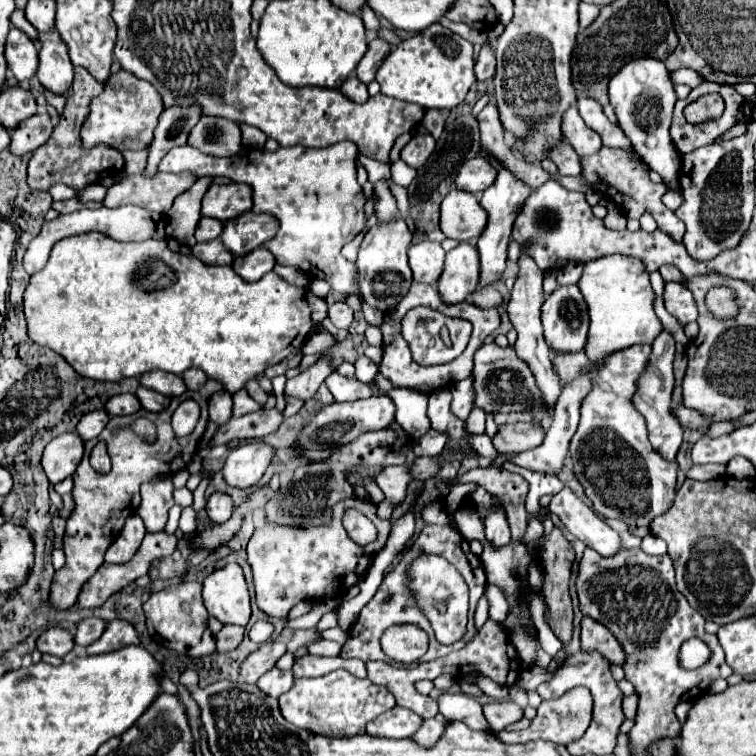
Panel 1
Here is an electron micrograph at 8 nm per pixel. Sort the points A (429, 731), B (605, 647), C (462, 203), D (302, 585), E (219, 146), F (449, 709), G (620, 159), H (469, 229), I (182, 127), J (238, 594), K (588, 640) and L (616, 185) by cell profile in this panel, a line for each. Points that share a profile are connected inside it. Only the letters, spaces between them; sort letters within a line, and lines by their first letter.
A
B K
C H
D
E
F
G L
I
J

